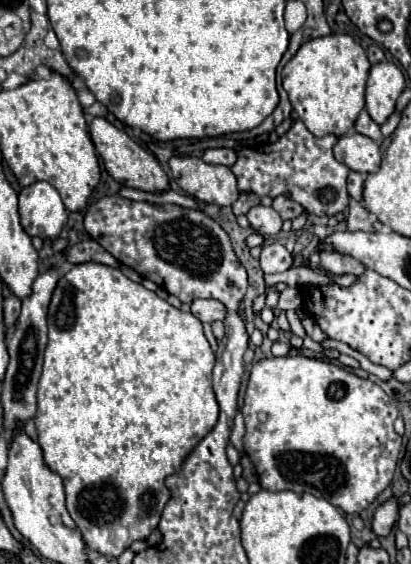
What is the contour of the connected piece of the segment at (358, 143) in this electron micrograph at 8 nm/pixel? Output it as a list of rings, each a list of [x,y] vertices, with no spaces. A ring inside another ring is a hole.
[[[361,133],[339,137],[333,147],[333,153],[337,161],[345,163],[351,171],[357,173],[375,173],[381,165],[379,145]]]

